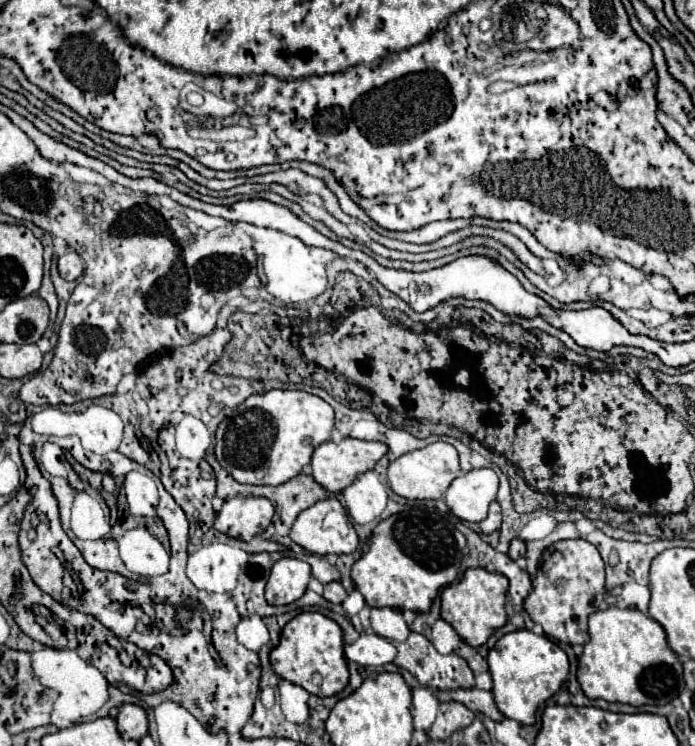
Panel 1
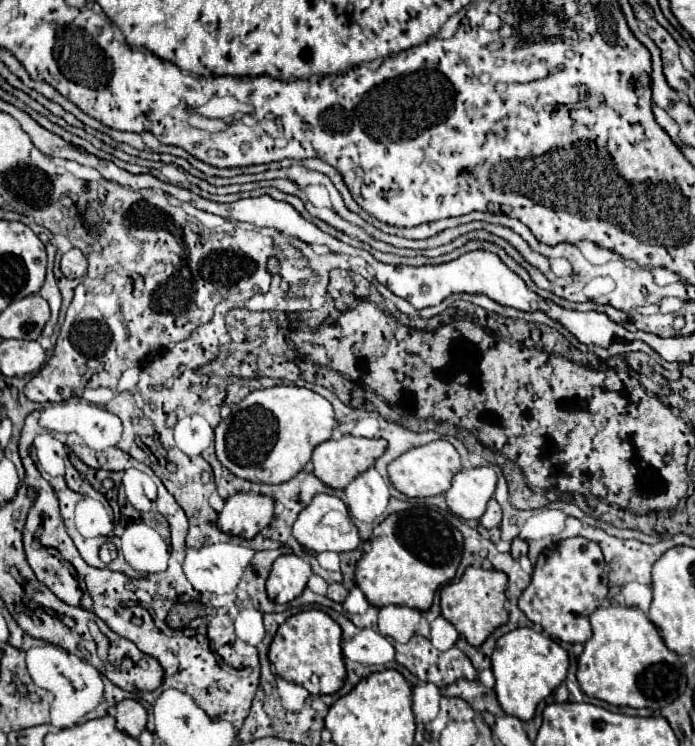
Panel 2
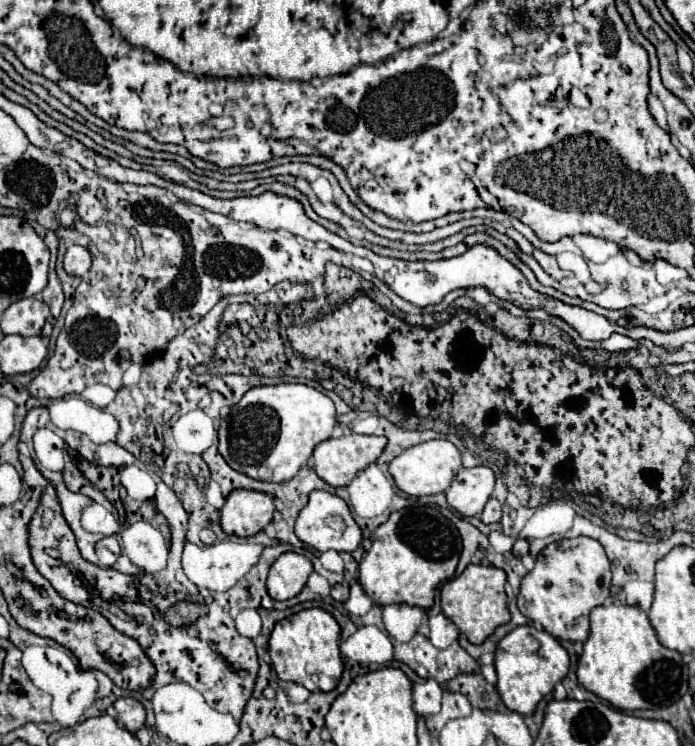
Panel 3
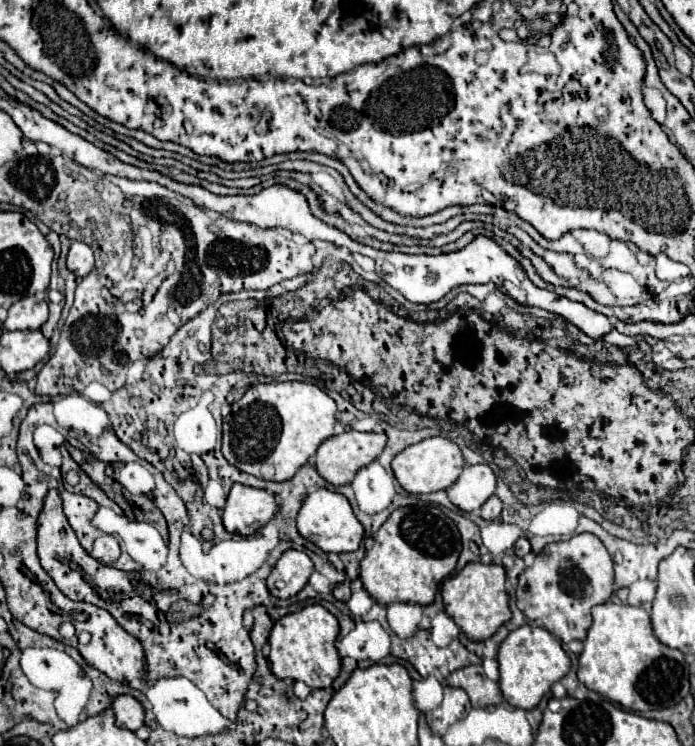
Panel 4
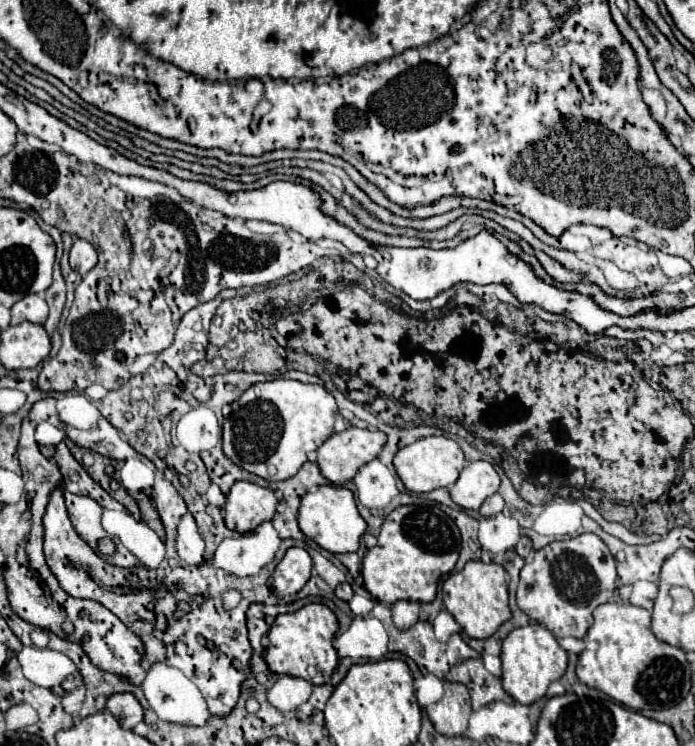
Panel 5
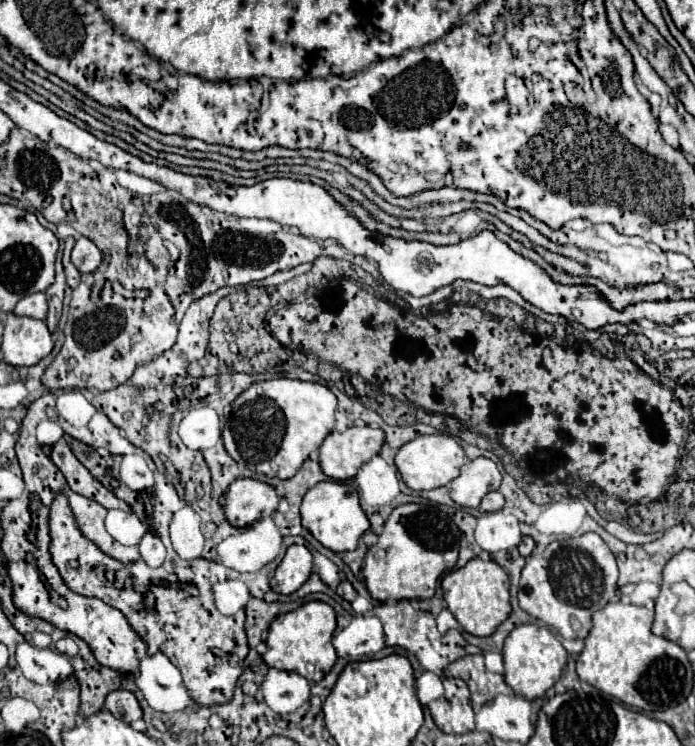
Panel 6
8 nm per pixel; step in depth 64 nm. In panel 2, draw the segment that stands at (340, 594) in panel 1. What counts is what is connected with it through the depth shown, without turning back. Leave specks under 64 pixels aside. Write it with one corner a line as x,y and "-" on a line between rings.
330,584
328,586
328,598
334,602
344,602
348,596
348,590
342,584

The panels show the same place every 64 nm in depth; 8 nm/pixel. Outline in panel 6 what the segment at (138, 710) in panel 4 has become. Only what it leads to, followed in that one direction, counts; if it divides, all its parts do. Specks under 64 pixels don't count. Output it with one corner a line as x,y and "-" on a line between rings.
120,688
118,692
110,692
110,696
106,696
106,704
104,704
116,718
124,720
124,722
134,722
138,718
142,718
142,708
134,696
134,692

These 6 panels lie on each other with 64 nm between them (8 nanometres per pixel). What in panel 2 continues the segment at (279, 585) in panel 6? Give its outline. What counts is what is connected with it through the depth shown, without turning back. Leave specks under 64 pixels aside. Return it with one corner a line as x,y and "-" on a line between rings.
296,554
280,556
272,564
270,578
266,582
268,598
272,602
280,602
280,604
286,604
286,602
298,598
302,594
302,590
306,588
310,574
312,574
312,568
304,558
300,558

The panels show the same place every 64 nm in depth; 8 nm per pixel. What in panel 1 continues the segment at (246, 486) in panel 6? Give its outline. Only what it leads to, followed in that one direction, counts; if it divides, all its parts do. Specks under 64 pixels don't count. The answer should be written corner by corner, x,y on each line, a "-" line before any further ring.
236,496
224,502
216,516
214,528
232,538
250,542
256,534
268,528
274,516
274,504
268,498

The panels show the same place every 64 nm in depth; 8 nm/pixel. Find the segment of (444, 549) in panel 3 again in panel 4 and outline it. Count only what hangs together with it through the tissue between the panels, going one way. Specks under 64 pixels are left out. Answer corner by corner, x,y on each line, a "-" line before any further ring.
424,504
424,506
410,506
410,508
396,508
388,520
380,526
374,536
374,548
366,552
364,560
360,562
360,578
366,592
380,604
394,604
394,602
414,602
414,604
432,604
438,584
448,578
458,562
462,542
456,524
440,510
440,506

